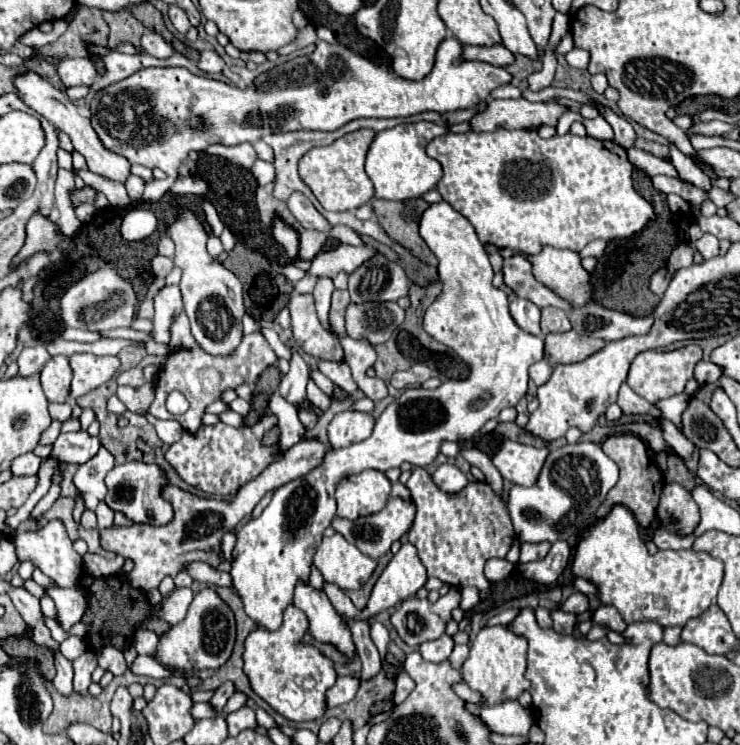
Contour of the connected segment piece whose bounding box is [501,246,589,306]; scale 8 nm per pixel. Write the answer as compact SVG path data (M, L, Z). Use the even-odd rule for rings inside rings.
M545 246L535 255L510 249L501 249L501 254L503 258L514 255L525 257L533 266L533 276L539 282L545 282L545 286L549 286L551 290L557 290L561 298L569 298L573 306L589 304L589 290L585 290L585 282L589 282L589 272L583 270L577 252Z

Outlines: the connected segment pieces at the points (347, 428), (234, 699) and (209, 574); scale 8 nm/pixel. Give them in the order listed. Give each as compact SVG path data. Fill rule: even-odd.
M355 410L339 412L327 428L331 448L339 450L339 448L345 448L345 446L351 446L355 442L369 438L369 434L373 432L373 424L375 420L371 414L355 412Z
M235 692L235 694L227 700L227 704L225 704L225 708L223 708L223 714L231 714L231 712L239 710L241 706L245 706L245 700L247 700L247 696L245 696L243 692Z
M193 562L189 564L187 572L191 574L193 580L199 580L199 582L207 582L211 586L227 586L227 588L233 588L233 578L229 572L221 572L205 562Z

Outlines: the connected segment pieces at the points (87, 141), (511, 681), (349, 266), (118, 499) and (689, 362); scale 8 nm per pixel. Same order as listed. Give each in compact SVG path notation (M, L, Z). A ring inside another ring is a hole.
M35 72L17 74L17 76L13 78L13 84L15 84L15 88L17 88L19 98L21 98L29 108L33 108L35 112L43 114L57 130L65 132L65 134L73 140L75 150L85 156L87 166L89 166L91 172L103 174L103 176L107 176L107 178L111 178L111 180L115 180L115 182L121 182L121 184L127 180L129 168L131 168L129 160L123 158L123 156L119 156L119 154L115 154L115 152L111 152L111 150L107 150L107 148L103 146L103 142L99 140L97 132L93 130L89 118L81 116L79 110L77 110L77 106L75 106L59 88L55 88L53 84L49 84L45 78L41 78L41 76L35 74Z
M485 626L473 640L471 654L461 668L463 682L469 684L469 688L477 690L489 704L503 702L505 698L517 700L521 692L529 688L529 682L525 678L525 650L527 638L511 632L509 626Z
M341 244L339 248L331 250L331 252L317 254L315 262L313 262L313 266L311 266L311 270L307 274L313 274L317 278L323 278L323 276L335 278L341 270L351 274L357 266L361 266L361 262L365 262L373 254L375 254L375 250L369 248L369 246Z
M127 462L115 466L107 478L107 496L105 502L111 510L125 514L135 524L151 524L151 526L165 526L173 520L173 506L169 500L163 498L163 488L169 484L163 468L159 464L145 464L145 462Z
M689 344L679 350L671 350L671 352L655 352L655 350L641 352L631 364L627 384L645 400L657 402L657 400L663 400L663 398L683 392L685 382L689 378L693 378L693 368L699 360L701 360L701 348L697 344Z

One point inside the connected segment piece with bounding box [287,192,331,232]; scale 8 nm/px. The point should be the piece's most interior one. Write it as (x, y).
(300, 206)

